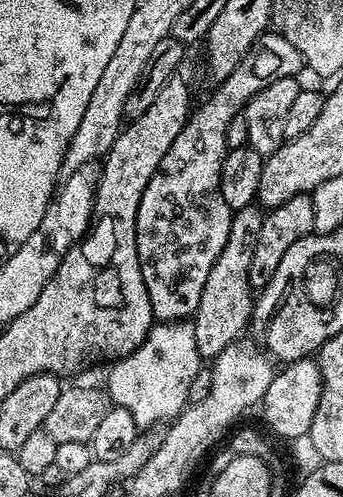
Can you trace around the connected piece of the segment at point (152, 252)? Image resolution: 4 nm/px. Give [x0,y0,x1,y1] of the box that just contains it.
[136,30,304,323]

